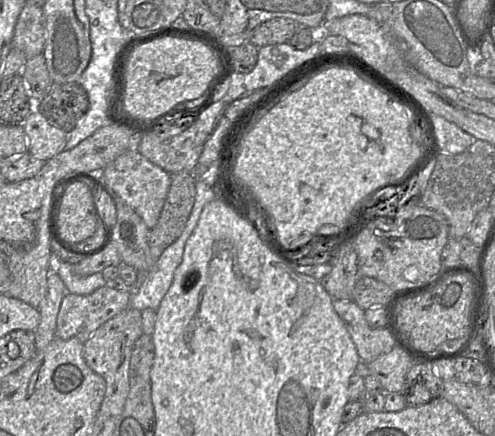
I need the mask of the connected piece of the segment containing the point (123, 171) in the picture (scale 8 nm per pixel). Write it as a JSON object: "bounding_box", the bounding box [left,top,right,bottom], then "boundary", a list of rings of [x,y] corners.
{"bounding_box":[99,150,170,229],"boundary":[[[127,150],[109,163],[99,173],[111,194],[121,198],[144,221],[149,229],[157,224],[160,213],[170,188],[170,174],[155,165],[137,150]]]}

